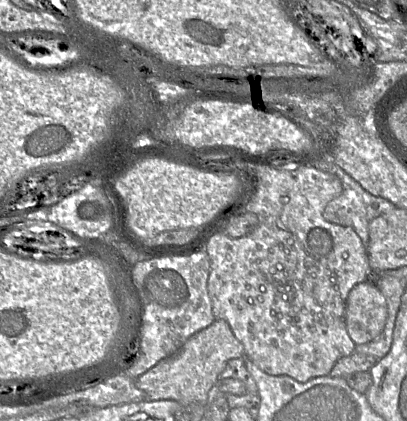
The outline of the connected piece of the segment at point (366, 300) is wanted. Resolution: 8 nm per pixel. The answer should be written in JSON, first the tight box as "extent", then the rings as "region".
{"extent":[345,280,388,345],"region":[[[369,280],[355,285],[346,300],[345,323],[356,345],[376,339],[383,331],[388,310],[384,295]]]}

